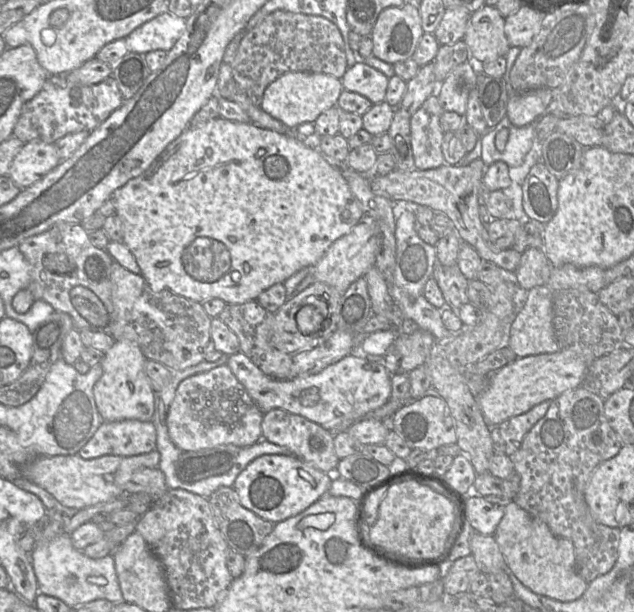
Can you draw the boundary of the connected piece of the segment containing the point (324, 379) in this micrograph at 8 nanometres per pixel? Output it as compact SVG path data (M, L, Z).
M357 349L317 374L289 379L267 376L241 351L229 355L226 365L263 413L279 408L323 425L335 418L359 420L390 399L391 375L384 363L384 356Z

